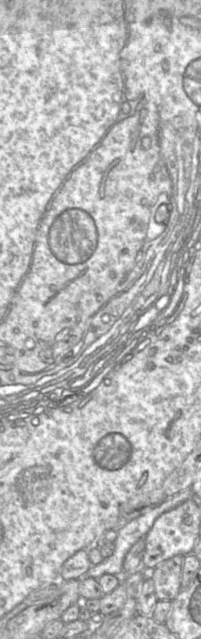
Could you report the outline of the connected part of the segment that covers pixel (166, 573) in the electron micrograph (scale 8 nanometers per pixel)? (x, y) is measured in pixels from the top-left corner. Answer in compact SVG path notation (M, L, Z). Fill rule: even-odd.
M176 555L148 572L148 577L154 582L158 600L172 601L181 591L183 560L183 555Z

